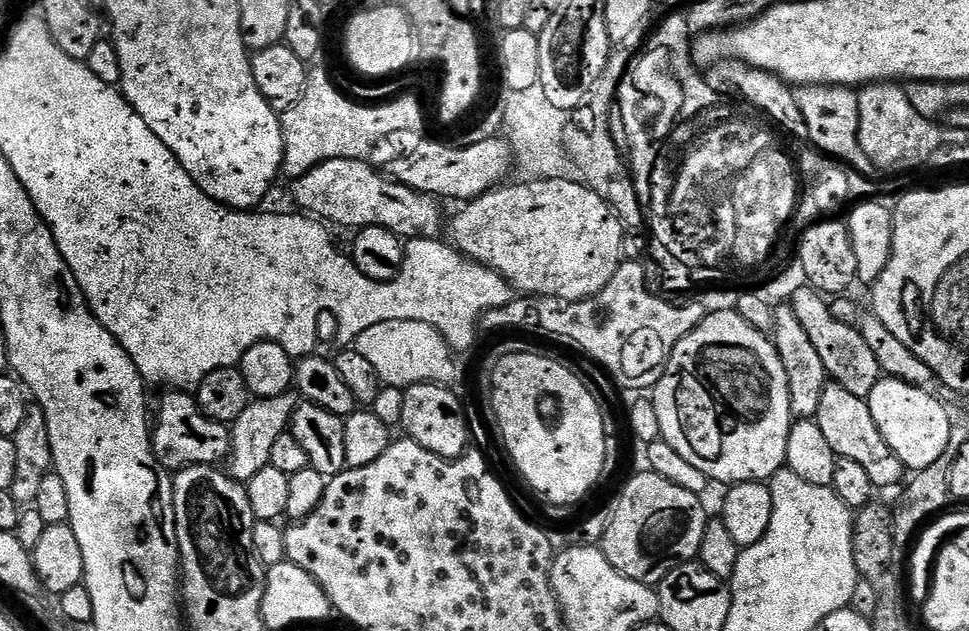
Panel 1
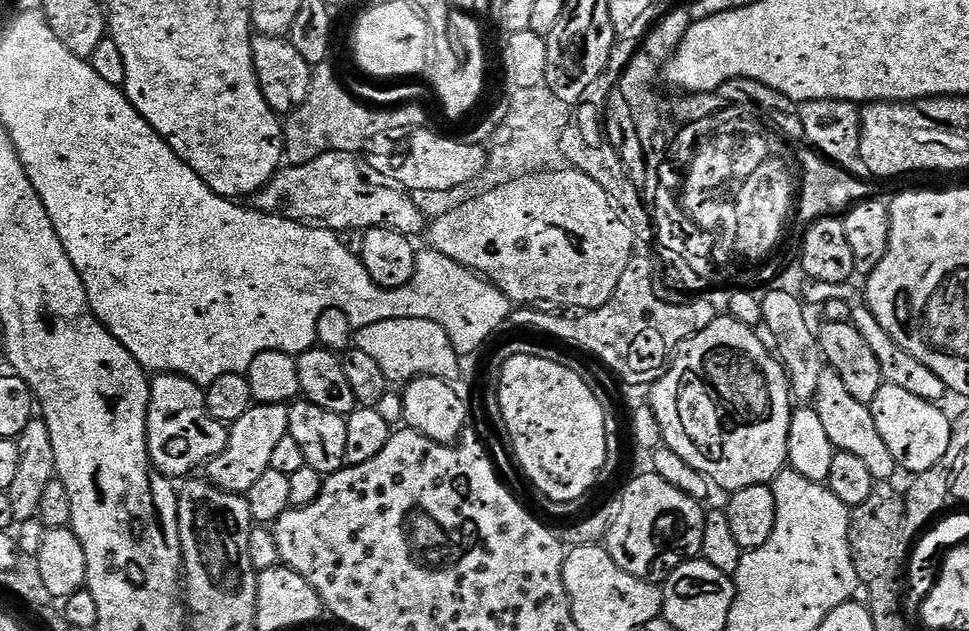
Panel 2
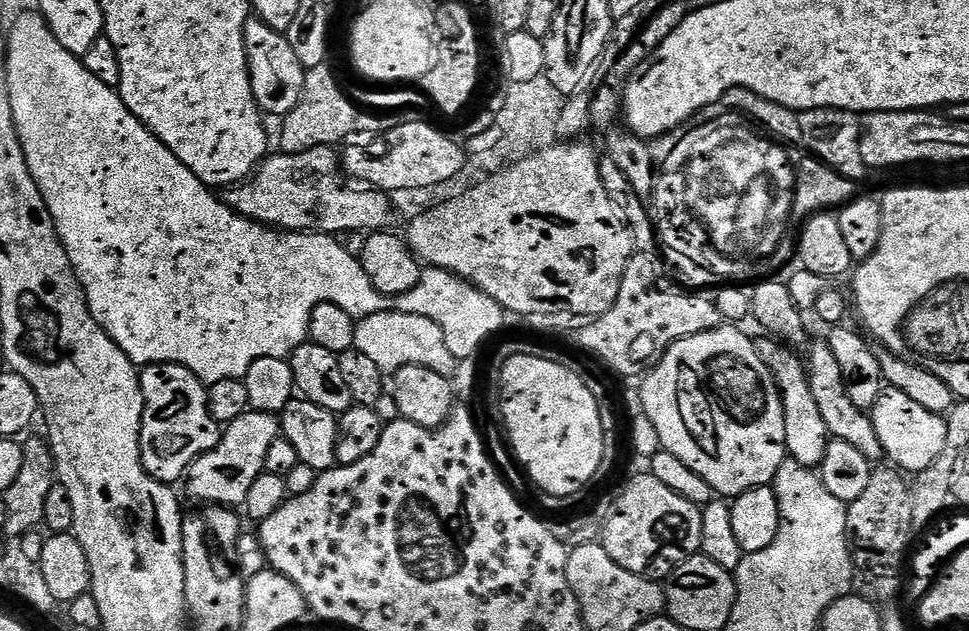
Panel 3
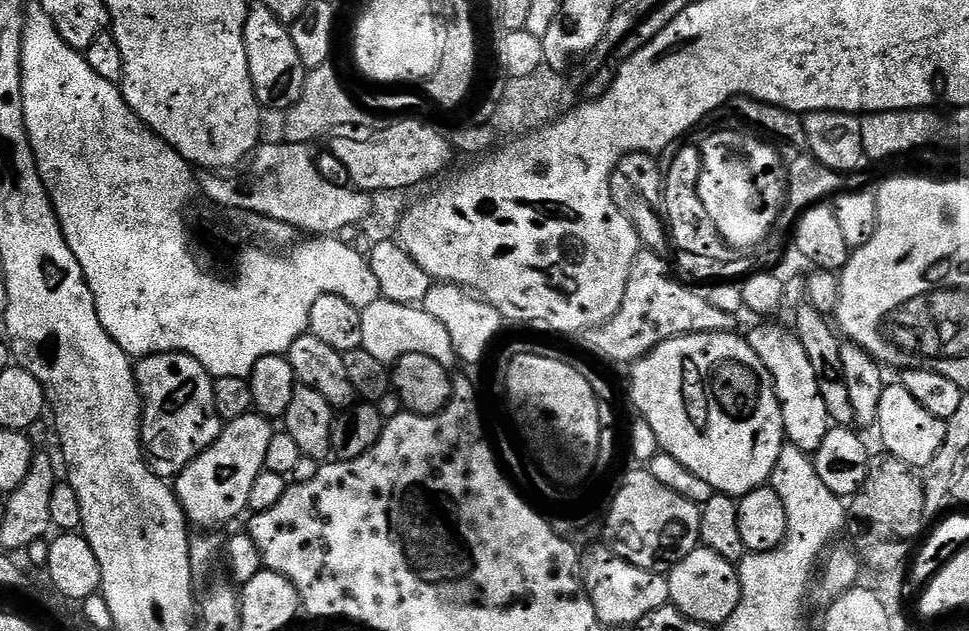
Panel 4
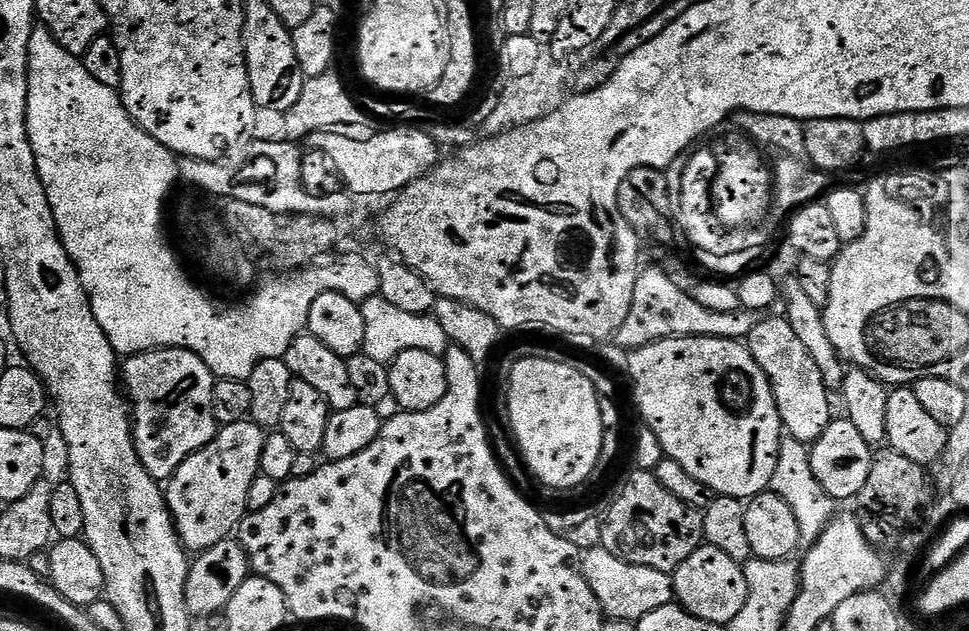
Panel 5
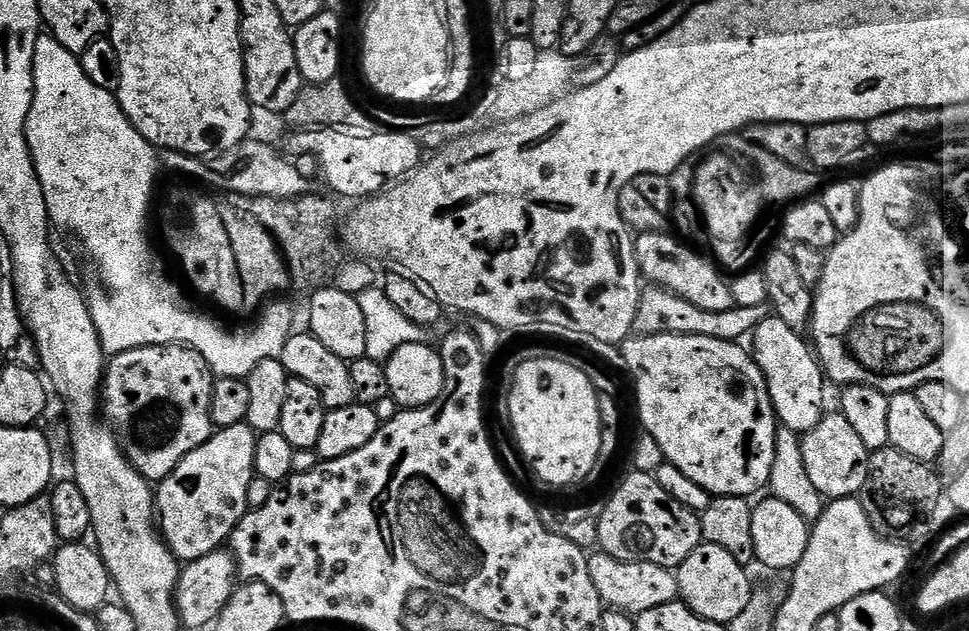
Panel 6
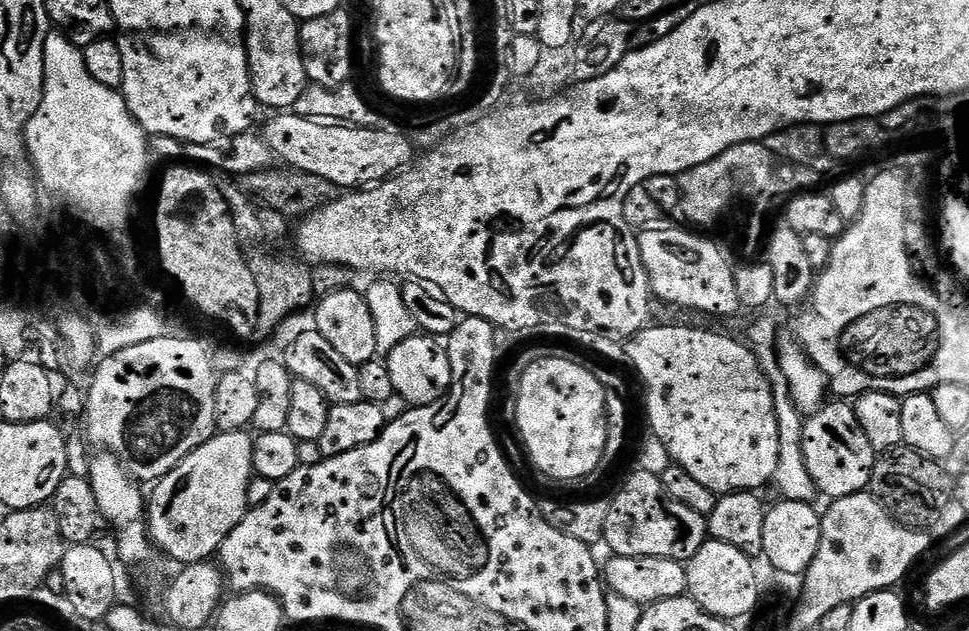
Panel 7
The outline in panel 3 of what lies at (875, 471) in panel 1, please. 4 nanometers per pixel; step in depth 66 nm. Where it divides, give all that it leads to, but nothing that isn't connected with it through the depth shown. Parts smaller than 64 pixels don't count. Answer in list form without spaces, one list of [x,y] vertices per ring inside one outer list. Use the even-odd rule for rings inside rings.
[[[827,342],[811,345],[812,353],[806,356],[806,367],[810,391],[814,394],[815,403],[819,407],[822,419],[828,427],[828,435],[833,440],[850,442],[852,446],[862,450],[866,458],[873,462],[885,459],[882,442],[878,442],[878,434],[872,425],[871,415],[865,409],[854,406],[846,394],[846,382],[842,378],[842,366],[838,366],[838,358],[834,358],[834,350],[830,350]]]

